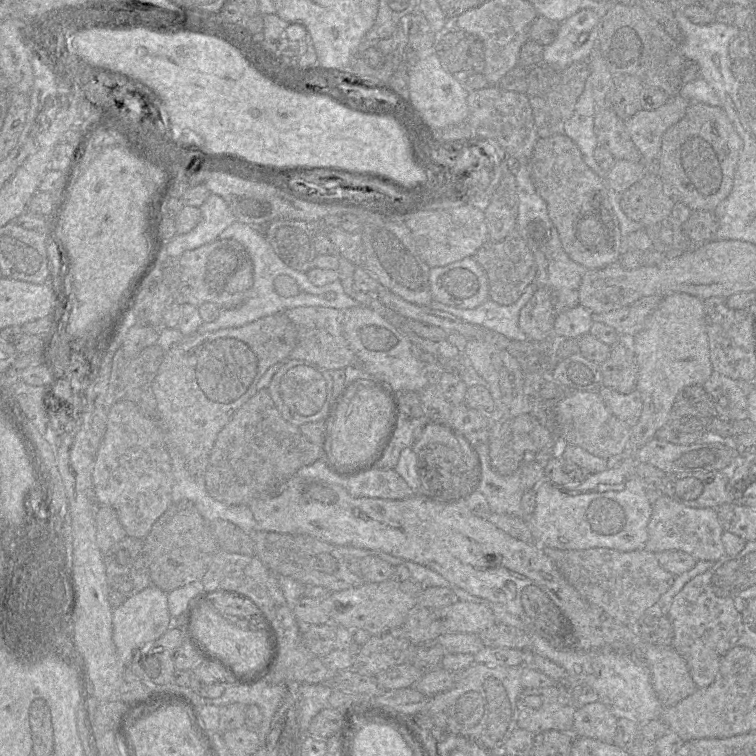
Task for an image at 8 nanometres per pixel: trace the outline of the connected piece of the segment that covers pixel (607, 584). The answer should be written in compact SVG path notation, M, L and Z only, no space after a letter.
M544 548L565 579L590 603L600 607L616 621L635 626L646 609L657 602L673 584L675 575L665 570L658 562L656 554L645 549L618 551L610 548L590 548L585 550L559 550Z

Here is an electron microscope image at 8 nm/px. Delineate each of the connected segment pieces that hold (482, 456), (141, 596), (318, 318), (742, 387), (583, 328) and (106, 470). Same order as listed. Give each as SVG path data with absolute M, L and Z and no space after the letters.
M488 444L476 447L481 464L481 492L490 507L491 513L509 514L528 519L521 507L521 498L525 493L522 486L522 464L509 476L501 476L490 464Z
M154 585L140 592L127 596L112 614L112 638L122 663L128 668L134 652L146 647L161 637L173 625L173 618L168 610L168 595Z
M302 306L288 309L284 312L295 324L297 329L297 342L288 359L306 360L328 371L344 369L347 366L359 367L359 360L348 346L344 336L343 311L321 306Z
M712 372L702 385L714 402L714 414L721 419L748 418L748 395L753 388L750 381L729 378Z
M580 304L562 311L557 314L554 320L553 334L578 339L589 333L593 322L592 316L593 313Z
M129 400L117 401L109 411L106 431L94 461L92 484L97 505L113 508L129 537L145 539L153 524L172 504L172 461L165 443L165 432L157 421L144 416Z

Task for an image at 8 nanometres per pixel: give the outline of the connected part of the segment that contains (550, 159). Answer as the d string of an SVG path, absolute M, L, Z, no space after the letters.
M565 134L539 138L530 158L530 173L537 193L546 202L549 217L569 258L586 269L599 269L617 263L622 236L608 198L605 179L601 179L586 165L577 145Z

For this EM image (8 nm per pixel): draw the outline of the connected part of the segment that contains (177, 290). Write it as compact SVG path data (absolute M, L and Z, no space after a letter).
M216 239L193 250L185 251L178 258L181 267L181 277L174 286L173 297L180 305L189 303L200 306L205 302L218 305L221 309L230 309L239 306L247 296L253 285L253 265L245 247L235 239Z

